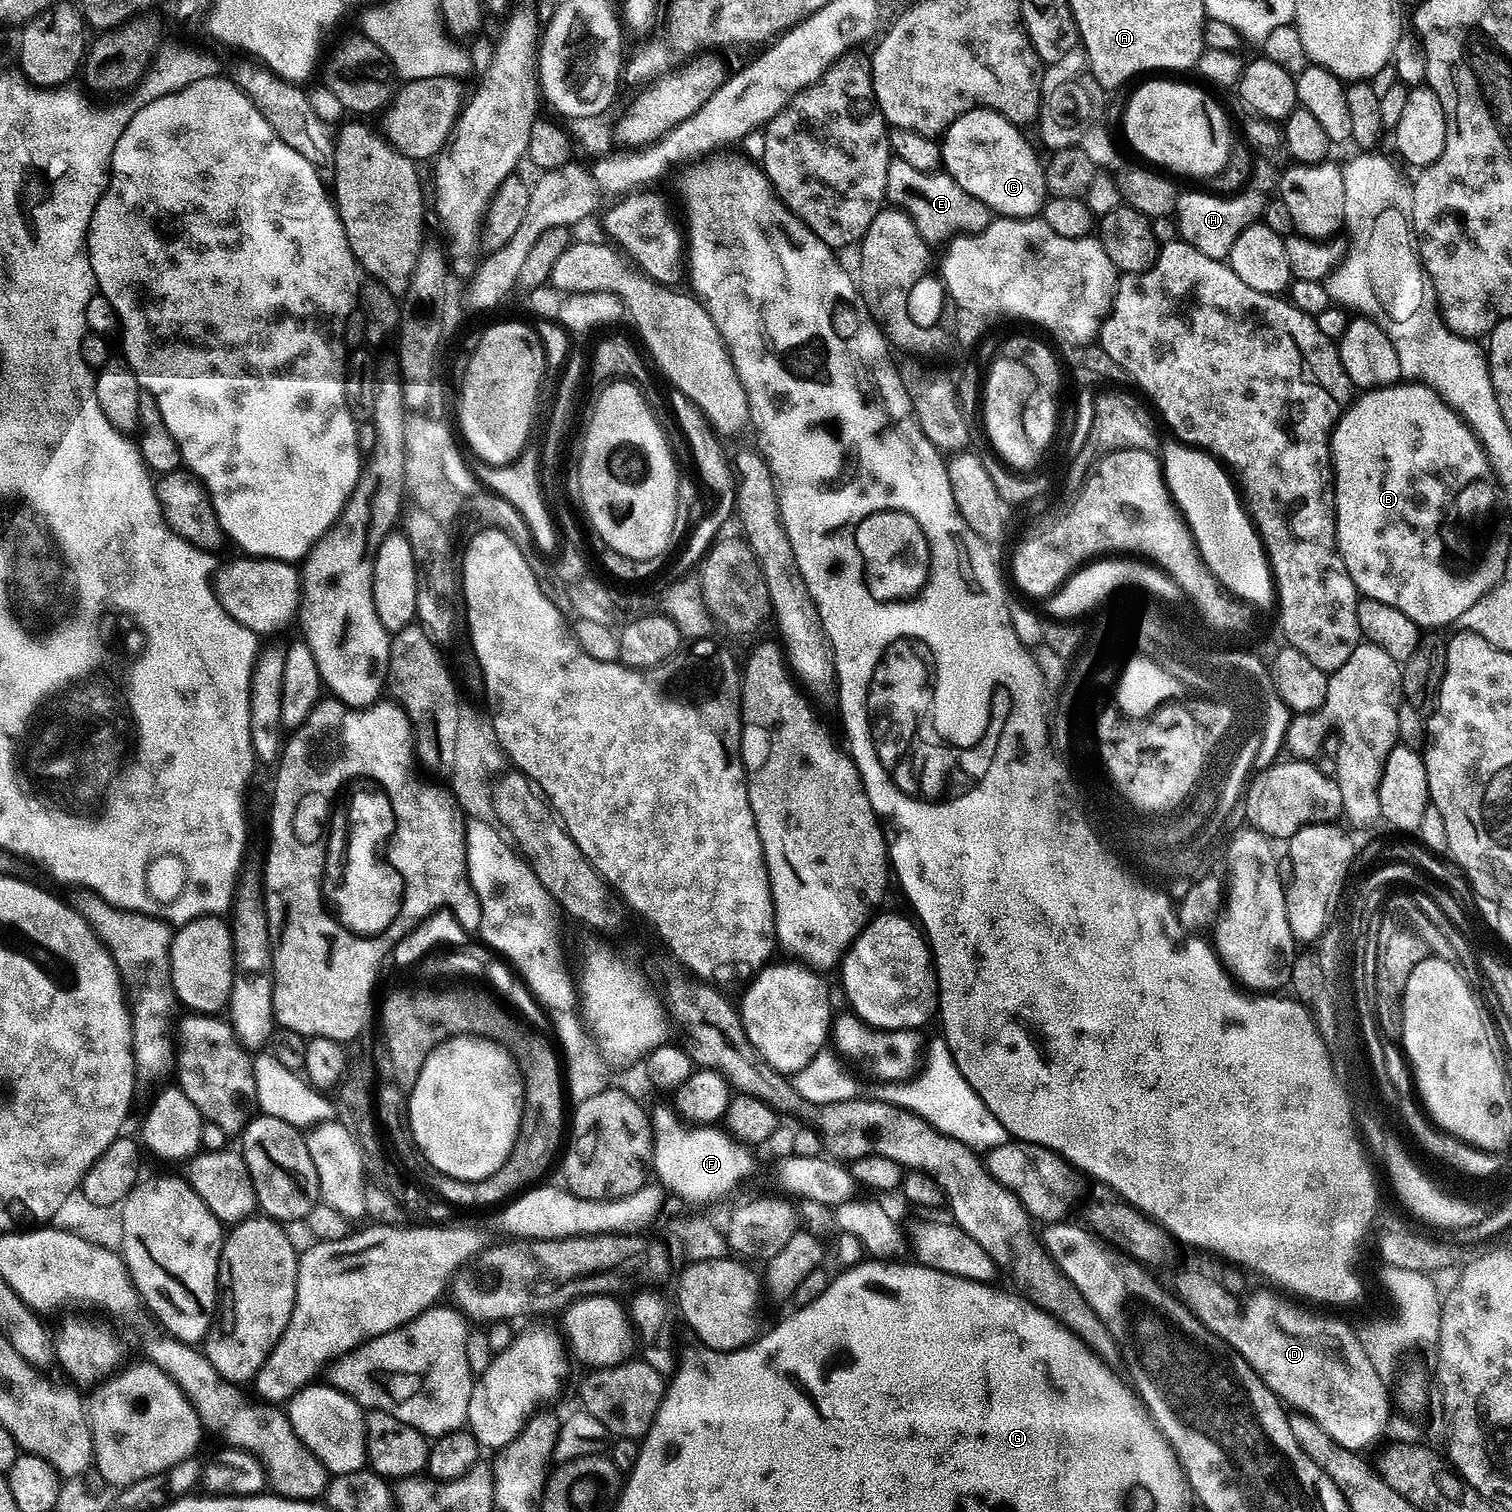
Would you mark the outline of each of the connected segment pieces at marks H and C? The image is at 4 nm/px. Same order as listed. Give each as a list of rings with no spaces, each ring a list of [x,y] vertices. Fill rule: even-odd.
[[[1241,190],[1235,194],[1213,194],[1205,192],[1184,192],[1177,195],[1174,219],[1179,239],[1185,240],[1190,246],[1202,250],[1215,260],[1224,260],[1234,246],[1238,234],[1251,224],[1257,223],[1264,215],[1265,193]]]
[[[971,108],[962,114],[944,131],[940,140],[940,159],[943,171],[974,198],[992,209],[997,217],[1014,216],[1017,218],[1036,218],[1041,215],[1044,201],[1049,199],[1044,164],[1036,157],[1032,144],[1023,136],[1021,129],[1002,114],[991,112],[988,108]]]

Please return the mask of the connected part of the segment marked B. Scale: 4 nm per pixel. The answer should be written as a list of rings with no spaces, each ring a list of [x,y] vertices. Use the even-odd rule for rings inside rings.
[[[1397,382],[1387,388],[1361,391],[1341,411],[1340,419],[1333,427],[1330,443],[1332,474],[1336,486],[1336,550],[1340,553],[1357,593],[1361,597],[1386,602],[1402,610],[1406,618],[1424,630],[1436,630],[1440,628],[1439,624],[1451,625],[1456,622],[1460,608],[1470,609],[1468,600],[1472,600],[1472,592],[1468,592],[1468,588],[1464,588],[1464,584],[1456,578],[1452,584],[1452,612],[1420,612],[1420,608],[1428,608],[1428,604],[1432,604],[1432,596],[1428,596],[1432,588],[1424,584],[1425,573],[1424,568],[1420,568],[1420,556],[1436,560],[1438,544],[1432,540],[1434,522],[1439,516],[1441,505],[1448,500],[1449,493],[1465,481],[1474,478],[1483,481],[1484,471],[1489,471],[1488,453],[1480,444],[1479,437],[1468,427],[1464,417],[1451,408],[1433,388],[1421,382]],[[1380,548],[1408,548],[1408,552],[1412,552],[1412,580],[1394,580],[1388,572],[1382,574],[1378,568]]]

